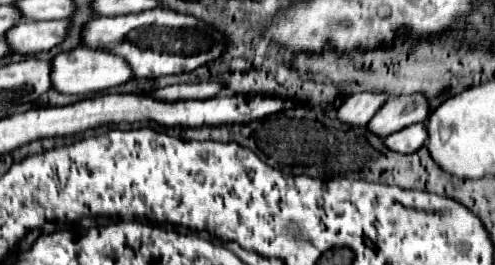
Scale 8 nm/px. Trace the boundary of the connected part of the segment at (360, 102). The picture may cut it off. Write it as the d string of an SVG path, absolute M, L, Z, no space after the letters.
M377 91L377 93L357 93L345 99L341 109L337 111L337 117L343 119L343 123L351 125L367 125L367 121L373 119L373 115L387 103L389 95Z

